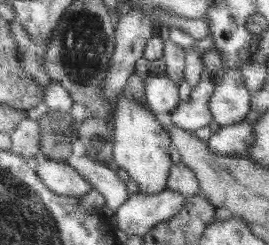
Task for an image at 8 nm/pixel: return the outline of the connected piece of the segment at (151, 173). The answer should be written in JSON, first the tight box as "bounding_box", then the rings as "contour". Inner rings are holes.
{"bounding_box":[113,93,172,195],"contour":[[[123,93],[114,103],[113,156],[116,166],[124,169],[130,178],[138,184],[145,195],[161,193],[167,186],[172,162],[170,162],[170,136],[160,126],[156,116],[134,100],[128,93]]]}

